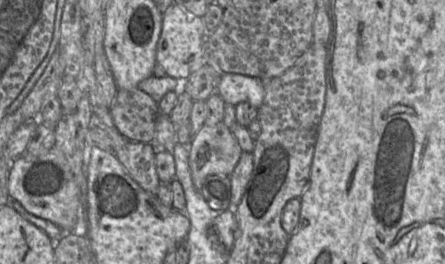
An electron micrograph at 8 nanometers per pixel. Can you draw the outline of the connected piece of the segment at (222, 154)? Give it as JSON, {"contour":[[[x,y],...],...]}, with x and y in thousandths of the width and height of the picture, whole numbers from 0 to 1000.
{"contour":[[[501,462],[458,473],[422,549],[429,670],[449,735],[467,667],[517,670],[546,580],[521,496]]]}

